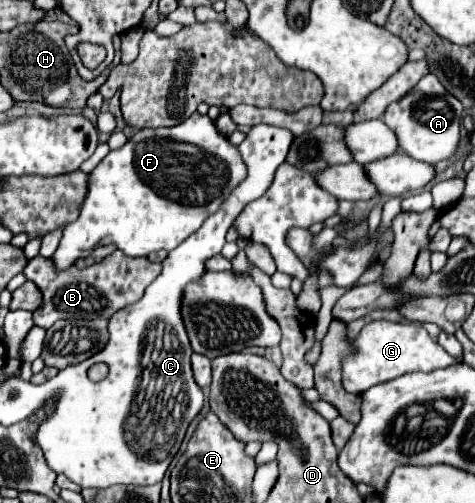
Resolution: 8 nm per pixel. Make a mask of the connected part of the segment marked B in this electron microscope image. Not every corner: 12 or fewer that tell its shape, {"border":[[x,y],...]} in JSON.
{"border":[[119,249],[87,269],[33,257],[35,325],[109,319],[161,273]]}

